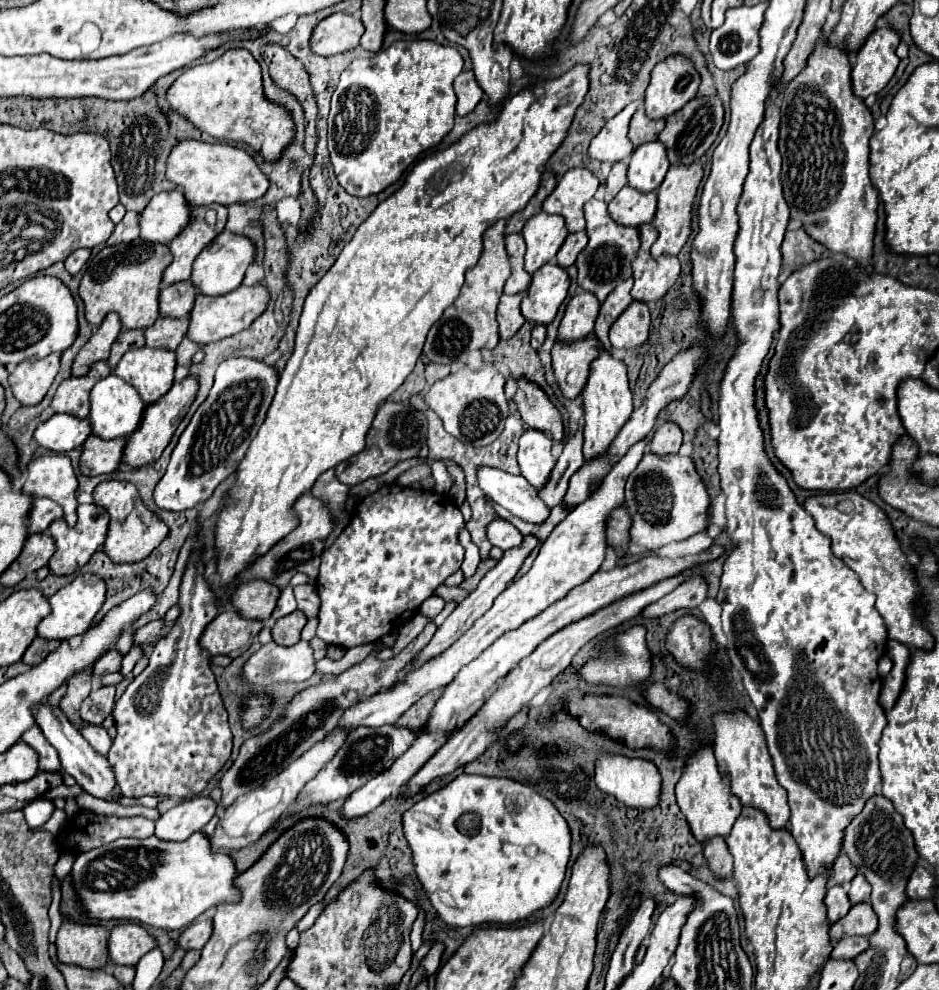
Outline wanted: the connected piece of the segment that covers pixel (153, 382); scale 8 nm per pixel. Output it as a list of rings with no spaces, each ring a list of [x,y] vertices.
[[[134,348],[118,362],[114,374],[130,382],[146,404],[160,400],[174,384],[176,354],[166,348]]]

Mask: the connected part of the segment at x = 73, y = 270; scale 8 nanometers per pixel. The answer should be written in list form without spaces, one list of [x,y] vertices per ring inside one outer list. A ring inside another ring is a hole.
[[[80,248],[80,250],[72,252],[72,254],[64,260],[66,270],[68,270],[70,274],[78,274],[80,268],[82,268],[82,266],[86,264],[86,260],[90,258],[90,252],[92,252],[92,250],[88,250],[88,248]]]

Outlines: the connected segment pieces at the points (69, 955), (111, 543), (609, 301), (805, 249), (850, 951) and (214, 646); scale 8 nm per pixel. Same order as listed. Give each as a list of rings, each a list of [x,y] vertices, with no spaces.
[[[64,920],[56,938],[58,960],[88,970],[104,968],[110,960],[108,936],[110,932],[102,926]]]
[[[102,482],[94,490],[94,504],[102,506],[110,514],[110,530],[104,542],[104,552],[108,552],[112,562],[138,562],[144,560],[168,534],[166,524],[144,506],[138,490],[130,482]]]
[[[632,278],[624,280],[620,286],[616,286],[608,298],[604,300],[602,304],[602,310],[600,310],[600,316],[596,320],[596,334],[600,338],[600,342],[610,348],[610,340],[608,340],[608,330],[610,326],[616,322],[616,318],[632,304],[632,296],[630,296],[630,290],[632,290]]]
[[[802,228],[786,232],[782,242],[782,258],[790,270],[798,270],[800,266],[810,264],[812,260],[818,260],[824,252],[826,248],[812,236],[808,236]]]
[[[852,936],[852,938],[844,938],[836,944],[836,952],[832,952],[832,956],[860,956],[862,952],[866,952],[870,948],[870,940],[868,936]]]
[[[226,610],[218,614],[202,634],[202,648],[210,652],[210,656],[226,654],[226,656],[240,656],[244,654],[258,632],[264,628],[260,620],[246,620],[236,610]]]

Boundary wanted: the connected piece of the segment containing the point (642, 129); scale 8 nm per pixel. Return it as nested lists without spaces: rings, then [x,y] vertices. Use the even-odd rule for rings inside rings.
[[[640,106],[636,110],[636,114],[632,116],[632,124],[630,124],[630,140],[634,146],[640,146],[644,142],[652,142],[652,140],[658,140],[658,134],[662,132],[664,128],[664,120],[652,120],[646,116],[644,112],[644,106]]]

